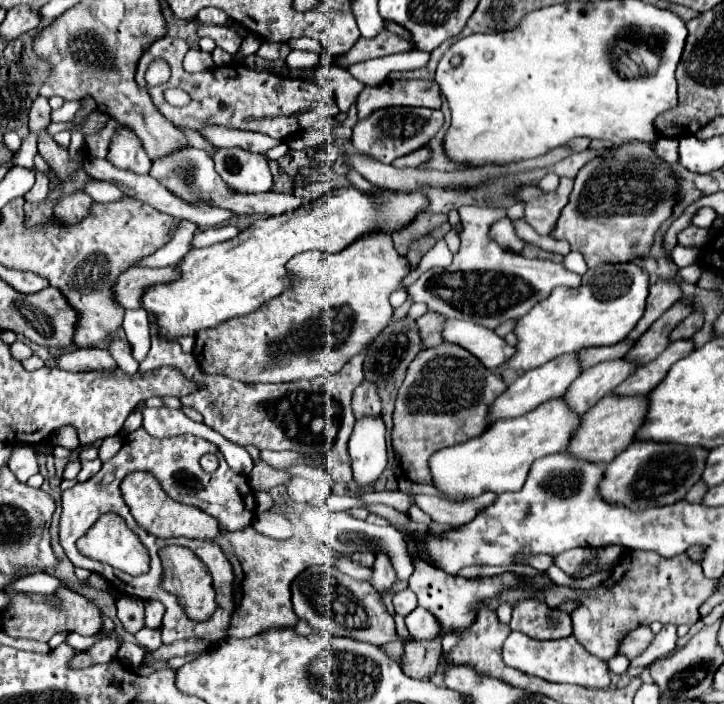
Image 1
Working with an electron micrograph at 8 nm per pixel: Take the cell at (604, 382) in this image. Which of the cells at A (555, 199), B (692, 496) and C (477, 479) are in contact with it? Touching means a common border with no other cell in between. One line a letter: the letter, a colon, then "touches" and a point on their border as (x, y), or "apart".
A: apart
B: apart
C: touches (569, 407)

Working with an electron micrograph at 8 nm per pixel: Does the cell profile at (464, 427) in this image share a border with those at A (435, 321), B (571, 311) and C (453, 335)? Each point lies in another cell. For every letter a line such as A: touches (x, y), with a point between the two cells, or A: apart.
A: touches (433, 346)
B: touches (497, 375)
C: touches (470, 353)

